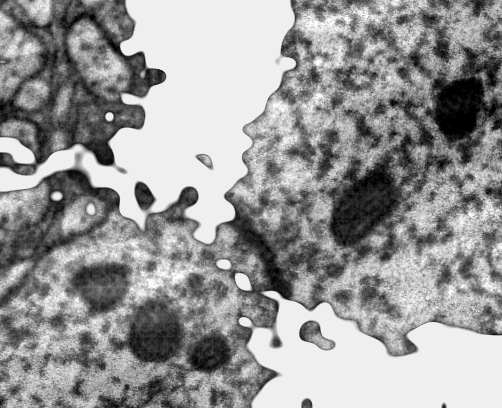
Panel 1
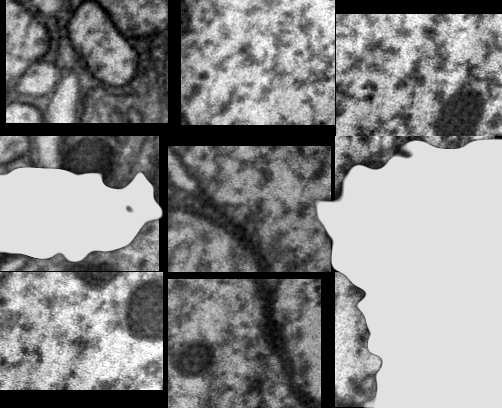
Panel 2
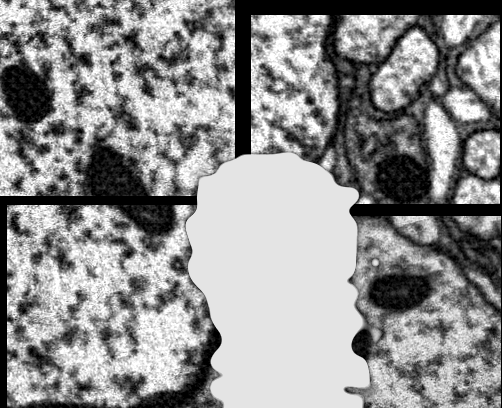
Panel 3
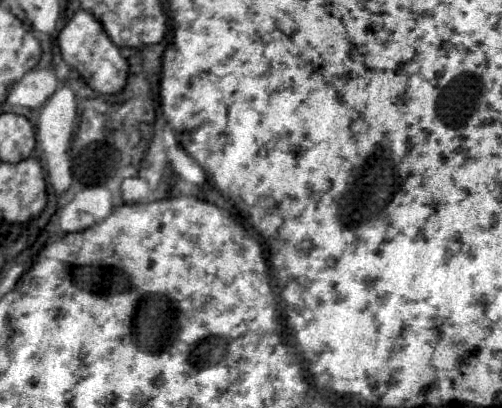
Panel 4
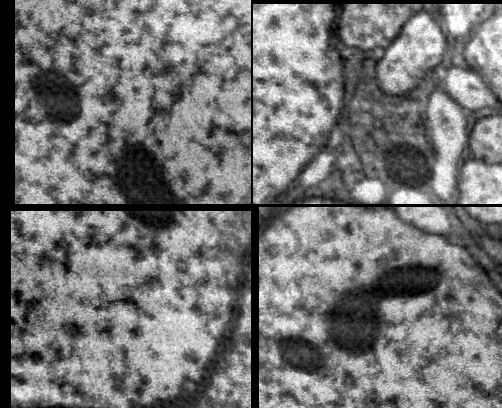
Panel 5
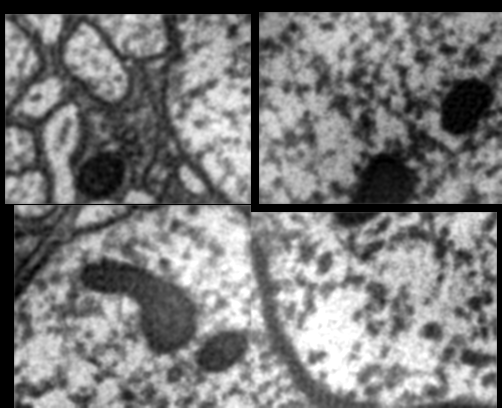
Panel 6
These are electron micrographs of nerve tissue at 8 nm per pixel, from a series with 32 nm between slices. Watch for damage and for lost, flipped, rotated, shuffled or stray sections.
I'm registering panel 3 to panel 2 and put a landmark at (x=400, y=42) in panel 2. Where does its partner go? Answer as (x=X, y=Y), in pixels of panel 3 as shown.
(x=84, y=19)

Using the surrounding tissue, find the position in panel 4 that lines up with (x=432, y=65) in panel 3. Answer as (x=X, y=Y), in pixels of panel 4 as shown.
(x=66, y=50)

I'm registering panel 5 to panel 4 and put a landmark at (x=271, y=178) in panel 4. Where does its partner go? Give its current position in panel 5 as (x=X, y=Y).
(x=244, y=177)

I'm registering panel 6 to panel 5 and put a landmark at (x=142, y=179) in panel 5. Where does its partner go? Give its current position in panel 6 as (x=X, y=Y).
(x=380, y=192)

